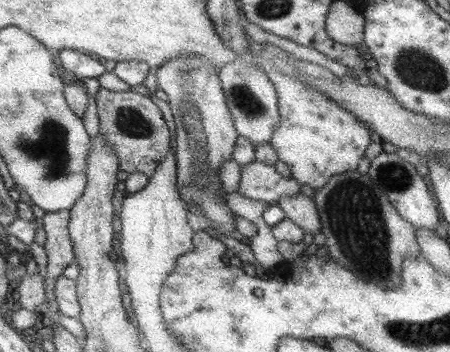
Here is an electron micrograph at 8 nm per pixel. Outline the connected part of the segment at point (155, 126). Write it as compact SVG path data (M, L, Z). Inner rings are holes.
M101 88L95 94L100 133L119 158L119 169L128 174L141 172L153 176L159 162L167 157L171 149L171 131L159 107L149 96L139 92L113 92Z

